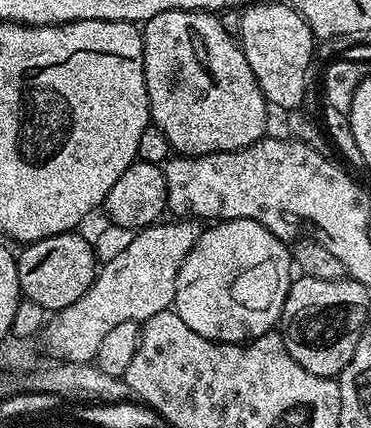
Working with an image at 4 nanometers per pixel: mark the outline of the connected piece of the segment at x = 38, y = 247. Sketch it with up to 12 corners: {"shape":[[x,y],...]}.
{"shape":[[80,232],[29,242],[16,254],[23,297],[55,312],[98,273]]}

